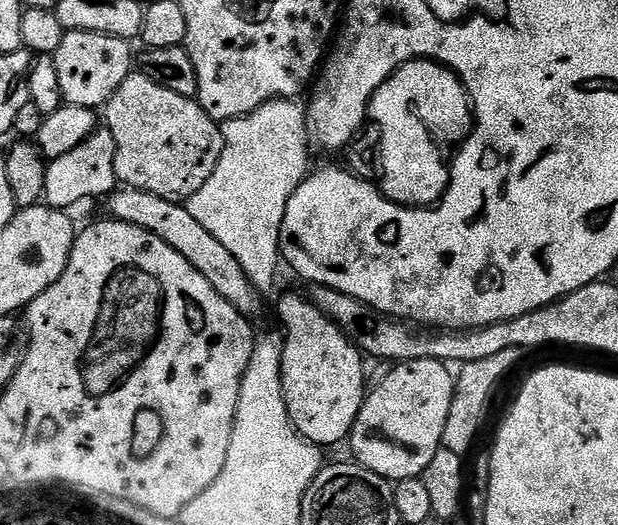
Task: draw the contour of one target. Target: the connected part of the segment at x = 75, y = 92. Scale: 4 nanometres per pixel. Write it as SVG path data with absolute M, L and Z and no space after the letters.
M65 32L62 47L58 47L58 51L54 55L58 67L58 84L62 87L65 102L70 105L95 110L107 106L108 101L114 95L114 91L118 91L121 83L125 81L129 73L133 72L134 53L132 57L132 49L128 45L131 44L125 38L111 37L105 33Z

